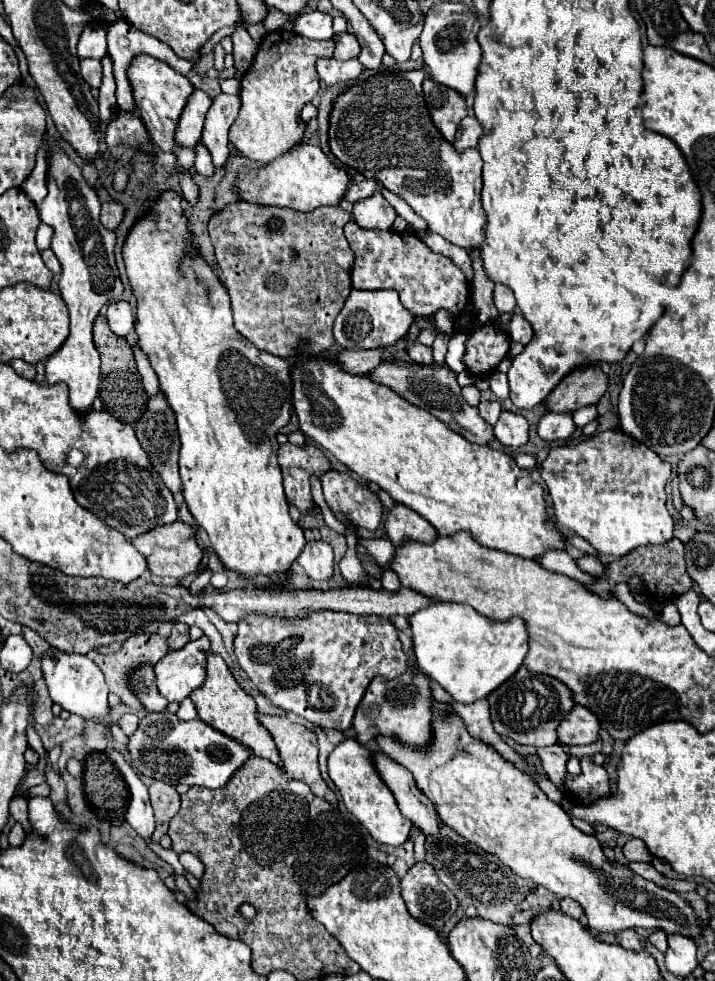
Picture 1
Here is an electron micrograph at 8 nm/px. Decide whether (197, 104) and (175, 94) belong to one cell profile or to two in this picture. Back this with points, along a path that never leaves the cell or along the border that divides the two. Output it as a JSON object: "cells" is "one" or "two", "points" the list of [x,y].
{"cells":"two","points":[[178,148],[174,141],[176,125],[178,125],[178,119],[180,119],[180,115],[184,107],[186,107],[194,87]]}

